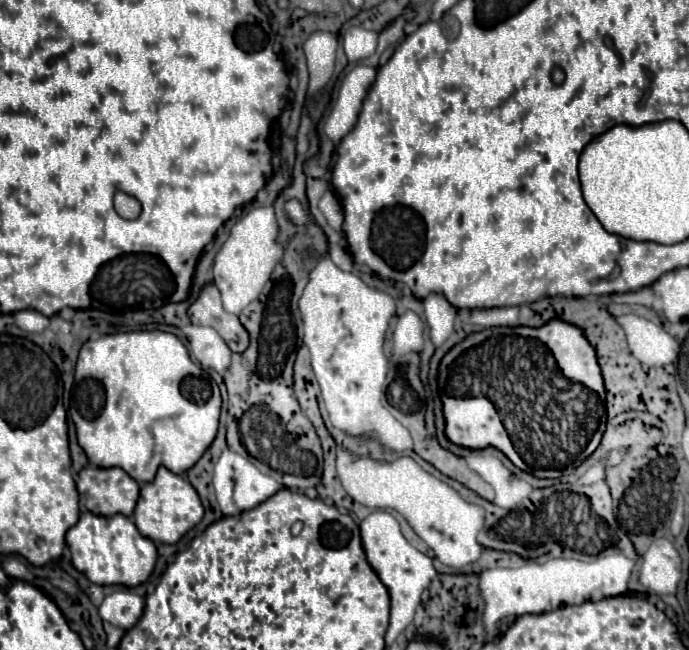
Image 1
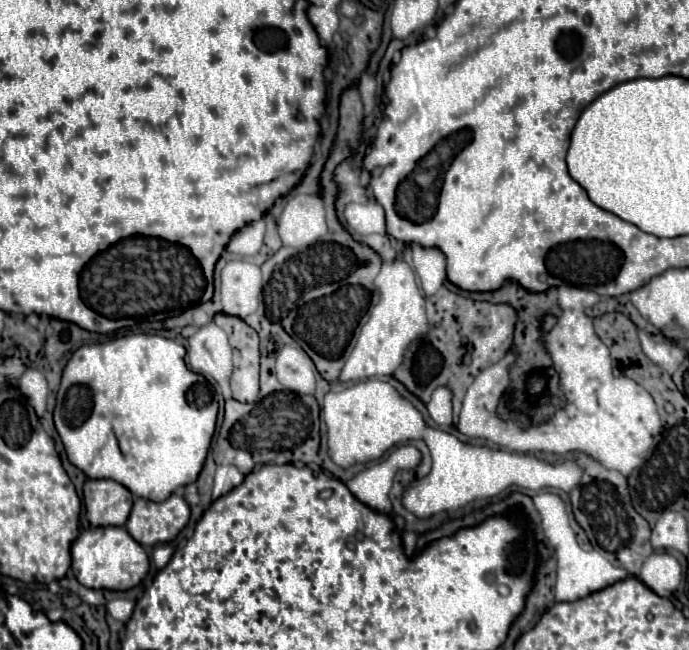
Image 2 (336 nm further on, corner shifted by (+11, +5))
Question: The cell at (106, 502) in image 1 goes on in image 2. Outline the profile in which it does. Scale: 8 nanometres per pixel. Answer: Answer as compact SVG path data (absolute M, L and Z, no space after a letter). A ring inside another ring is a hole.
M87 480L83 500L91 526L125 526L133 506L133 494L115 480Z

